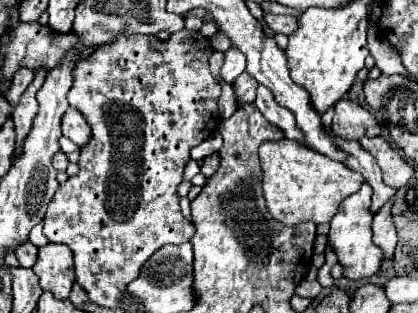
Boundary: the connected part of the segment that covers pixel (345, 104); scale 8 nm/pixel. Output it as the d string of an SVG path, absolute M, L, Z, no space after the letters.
M340 99L334 105L334 123L332 131L342 139L360 139L360 137L376 137L382 133L382 125L378 119L358 105L352 99Z

